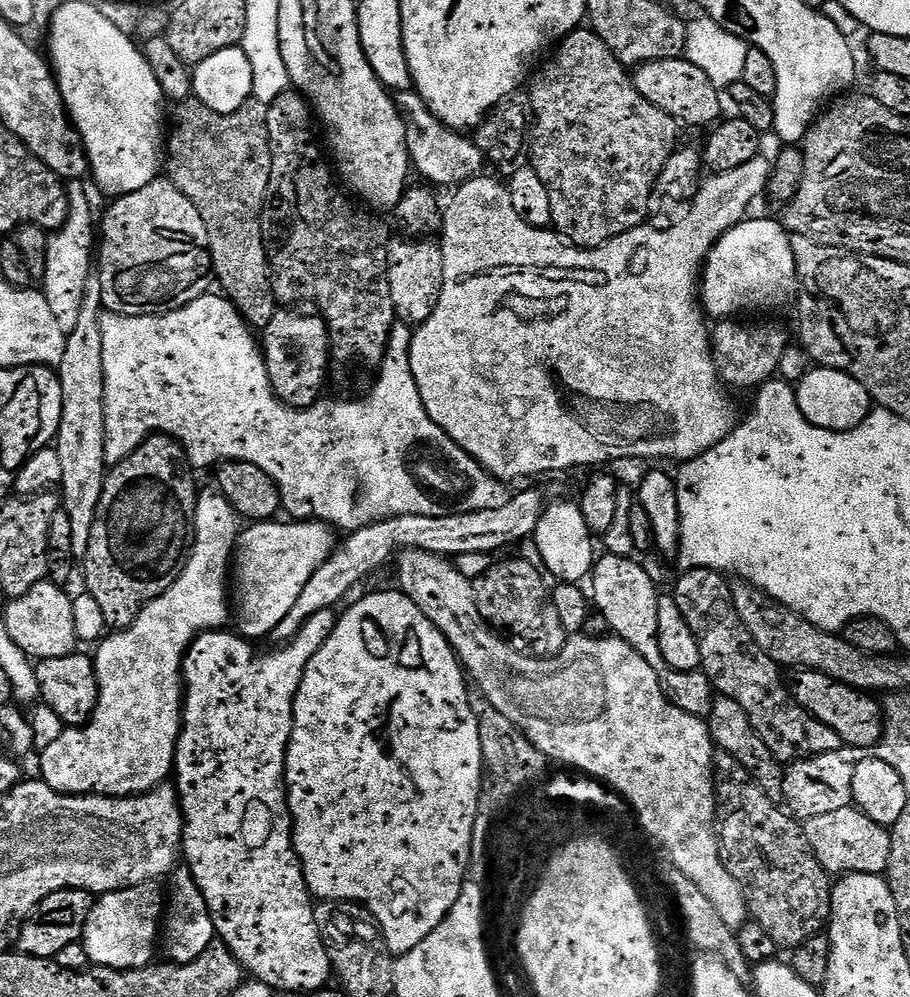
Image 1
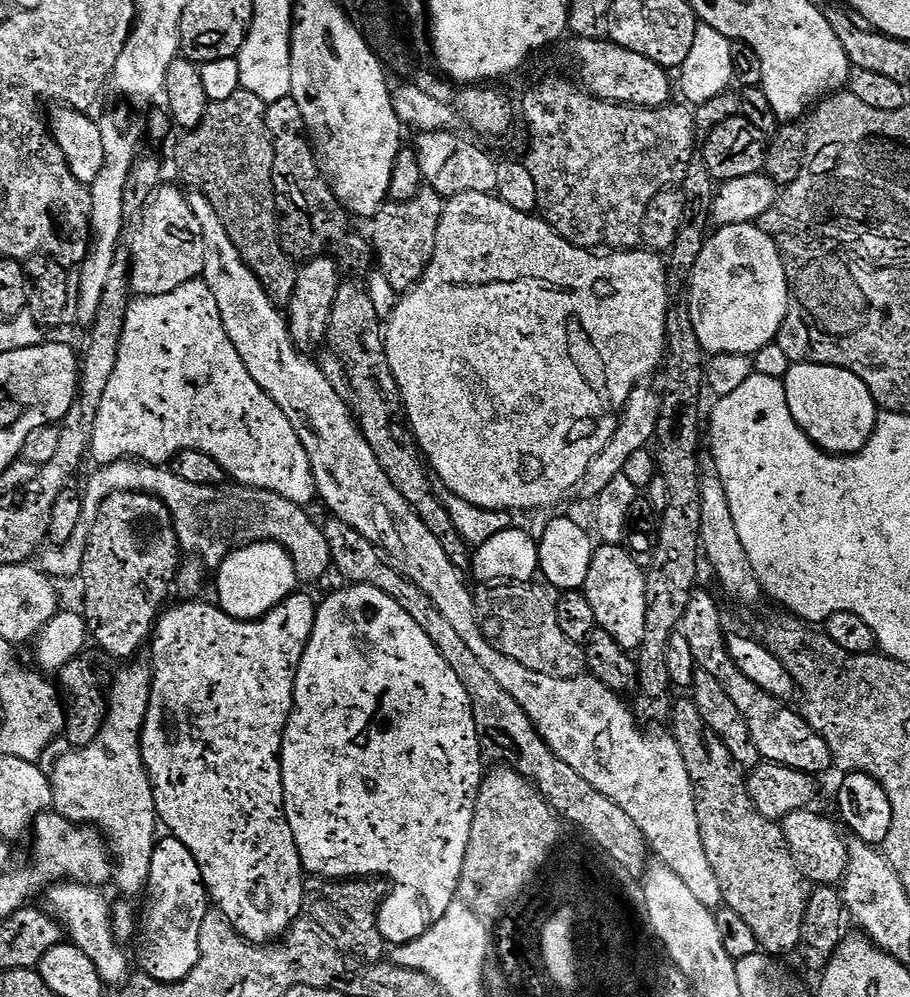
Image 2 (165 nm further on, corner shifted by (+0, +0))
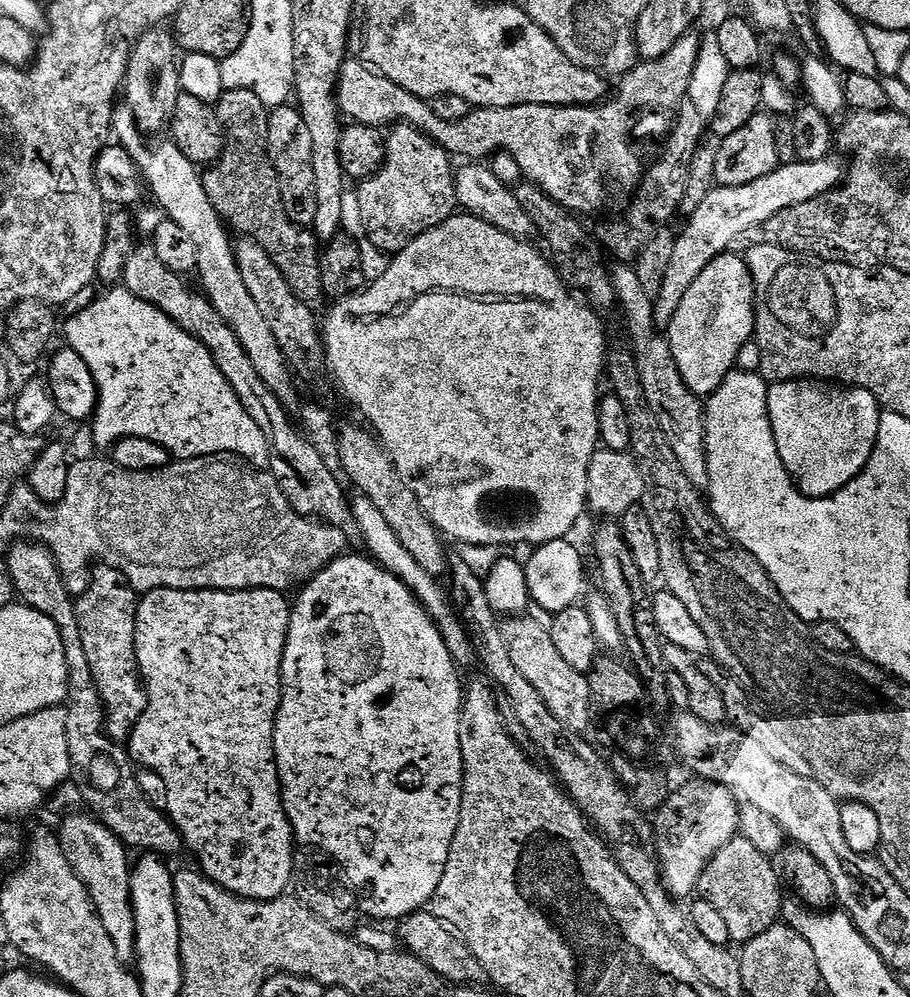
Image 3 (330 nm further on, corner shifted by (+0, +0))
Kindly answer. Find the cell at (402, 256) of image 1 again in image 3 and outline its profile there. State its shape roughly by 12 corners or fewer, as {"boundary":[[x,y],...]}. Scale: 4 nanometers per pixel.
{"boundary":[[396,126],[359,185],[361,222],[401,252],[458,205],[453,157]]}

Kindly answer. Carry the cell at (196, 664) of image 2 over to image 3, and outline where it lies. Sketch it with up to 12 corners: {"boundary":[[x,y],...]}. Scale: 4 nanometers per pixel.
{"boundary":[[156,588],[126,748],[199,871],[293,883],[289,597]]}

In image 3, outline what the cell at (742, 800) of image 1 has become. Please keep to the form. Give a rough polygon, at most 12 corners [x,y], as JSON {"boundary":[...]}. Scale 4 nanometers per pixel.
{"boundary":[[737,834],[699,895],[749,944],[781,919],[782,876]]}

